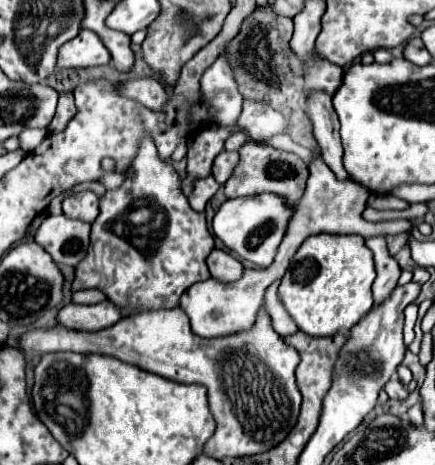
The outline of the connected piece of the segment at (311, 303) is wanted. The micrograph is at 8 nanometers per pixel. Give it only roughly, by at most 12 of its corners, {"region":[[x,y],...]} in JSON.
{"region":[[360,235],[308,237],[278,295],[312,337],[374,305]]}

